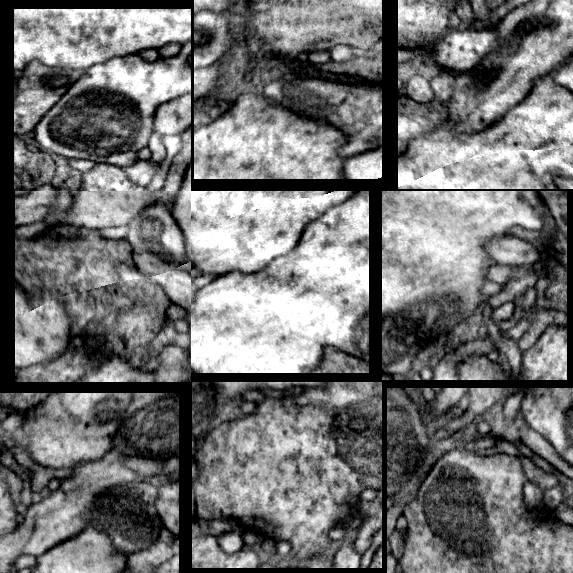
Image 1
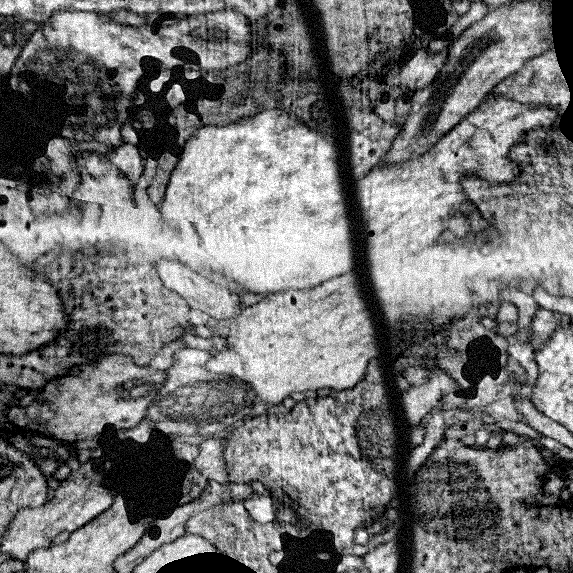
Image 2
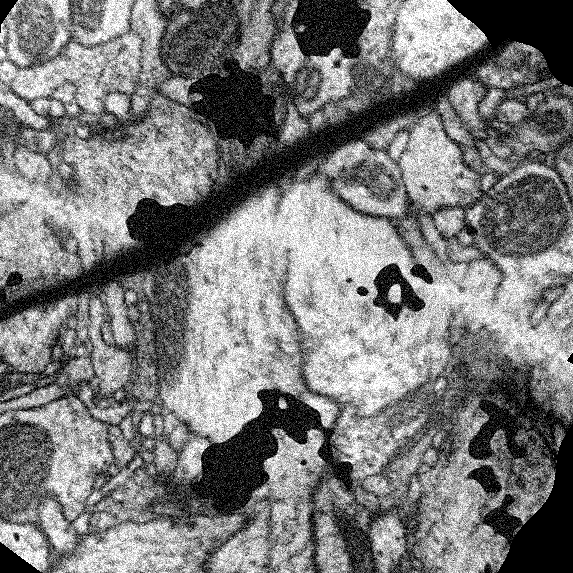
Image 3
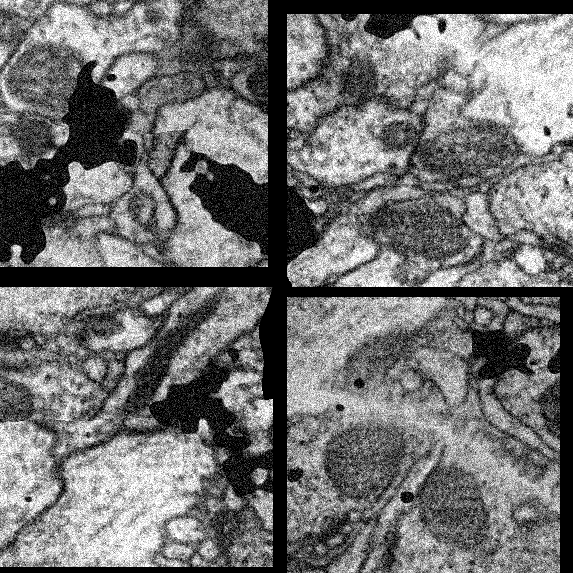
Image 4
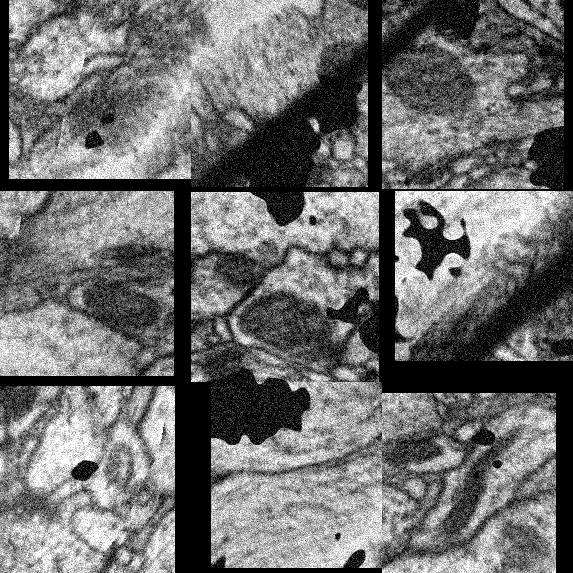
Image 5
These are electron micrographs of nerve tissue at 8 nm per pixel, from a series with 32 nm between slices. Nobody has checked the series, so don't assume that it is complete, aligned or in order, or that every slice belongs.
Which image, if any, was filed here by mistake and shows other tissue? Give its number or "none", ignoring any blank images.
none

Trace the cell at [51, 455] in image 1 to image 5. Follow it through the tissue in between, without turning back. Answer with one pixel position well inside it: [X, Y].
[59, 57]

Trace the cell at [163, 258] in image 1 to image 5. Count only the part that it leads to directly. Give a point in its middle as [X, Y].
[120, 473]

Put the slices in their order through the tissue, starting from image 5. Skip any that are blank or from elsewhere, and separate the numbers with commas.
5, 4, 2, 3, 1

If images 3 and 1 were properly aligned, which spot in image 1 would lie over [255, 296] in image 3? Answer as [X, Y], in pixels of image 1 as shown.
[315, 261]

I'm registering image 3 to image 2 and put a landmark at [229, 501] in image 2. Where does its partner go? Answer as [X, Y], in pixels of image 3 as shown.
[138, 80]

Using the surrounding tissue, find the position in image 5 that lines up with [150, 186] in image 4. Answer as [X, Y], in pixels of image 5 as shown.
[129, 437]

